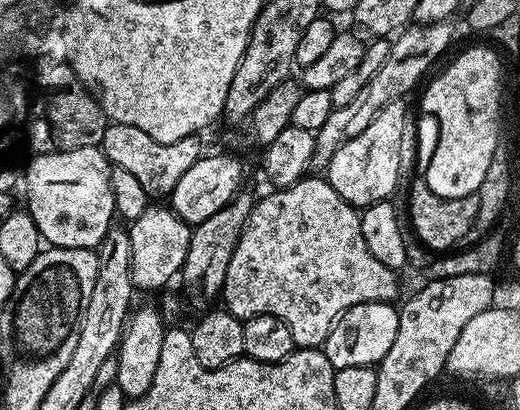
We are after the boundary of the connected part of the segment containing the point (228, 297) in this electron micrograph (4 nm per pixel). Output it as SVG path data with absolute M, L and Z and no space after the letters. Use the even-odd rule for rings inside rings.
M305 177L299 179L298 182L289 187L269 190L269 195L266 196L261 203L259 200L259 202L253 206L246 225L240 230L240 240L234 249L234 257L230 257L230 269L226 269L226 281L224 282L224 290L222 292L222 303L226 310L232 315L240 315L241 313L248 317L262 314L273 315L283 326L287 327L293 335L293 341L297 348L314 347L320 349L323 348L330 329L336 324L336 319L346 309L350 309L359 303L387 303L395 300L397 276L389 267L382 265L382 261L378 261L378 257L374 257L374 253L370 253L370 249L364 240L364 223L362 222L361 212L353 207L351 203L347 203L347 201L328 184L327 178L312 178L313 177Z

